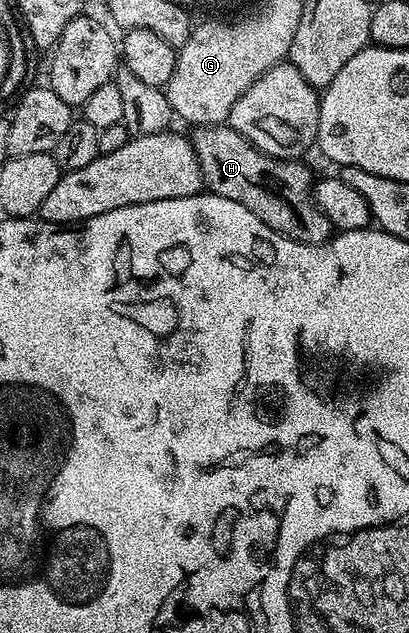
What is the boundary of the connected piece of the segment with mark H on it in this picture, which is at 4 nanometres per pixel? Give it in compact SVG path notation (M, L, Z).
M203 126L198 129L196 136L190 137L192 147L197 154L197 162L201 166L201 174L206 191L213 196L229 198L233 202L241 202L245 210L253 210L265 226L282 236L288 236L302 244L323 244L330 240L333 229L329 218L315 204L313 195L313 175L299 160L274 160L269 154L255 148L244 136L237 134L237 130L226 126Z

